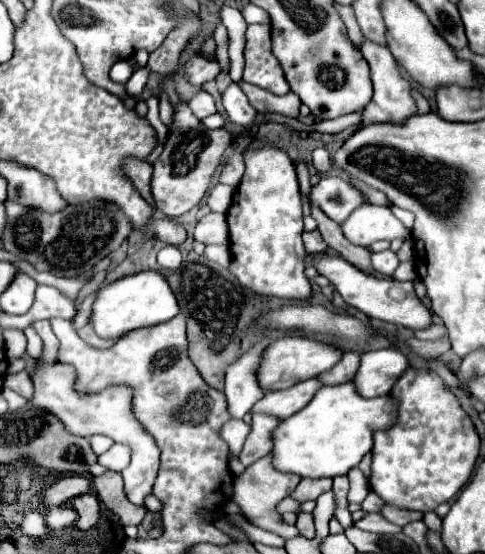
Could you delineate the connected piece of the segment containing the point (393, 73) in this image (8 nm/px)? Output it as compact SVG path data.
M364 40L360 52L370 66L370 74L372 74L372 82L374 82L374 96L366 104L366 108L362 110L362 126L382 124L382 122L386 122L386 124L404 124L410 116L418 114L416 100L412 96L412 84L406 78L402 78L402 74L398 72L398 66L396 66L390 50L382 44L372 44L370 40Z

